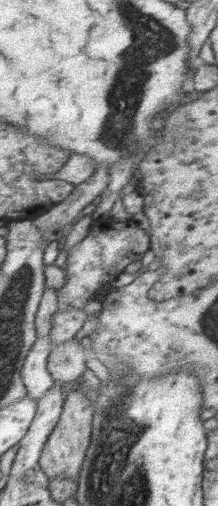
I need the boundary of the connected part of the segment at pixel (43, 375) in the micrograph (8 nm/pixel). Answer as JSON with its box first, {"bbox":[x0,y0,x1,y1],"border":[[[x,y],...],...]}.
{"bbox":[20,335,55,400],"border":[[[49,335],[36,338],[29,353],[26,355],[20,374],[25,384],[26,395],[32,400],[41,400],[55,381],[47,369],[48,357],[54,346]]]}

